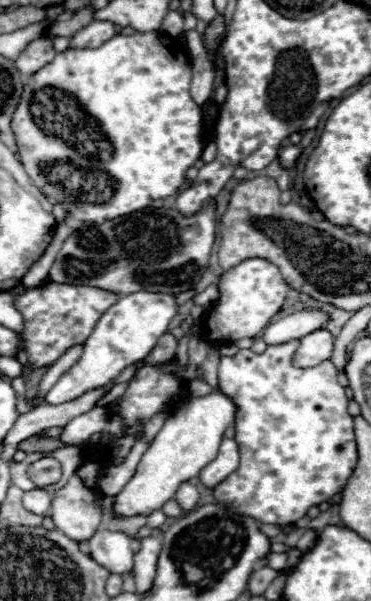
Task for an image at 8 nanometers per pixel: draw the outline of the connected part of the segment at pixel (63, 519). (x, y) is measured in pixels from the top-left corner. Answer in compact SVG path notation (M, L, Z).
M77 474L71 476L69 484L57 490L49 516L55 522L55 528L61 530L75 542L89 540L93 532L99 530L103 522L101 508L93 502L97 496L95 490L89 490Z

